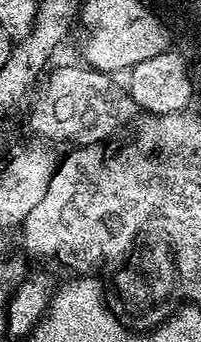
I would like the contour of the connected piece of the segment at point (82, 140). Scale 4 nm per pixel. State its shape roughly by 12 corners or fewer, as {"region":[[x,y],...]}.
{"region":[[58,67],[37,94],[37,139],[104,144],[137,117],[123,81]]}

